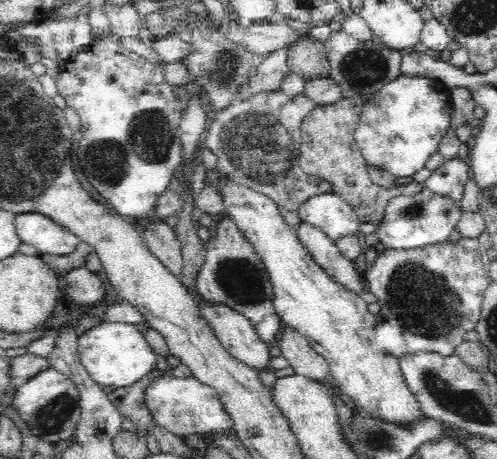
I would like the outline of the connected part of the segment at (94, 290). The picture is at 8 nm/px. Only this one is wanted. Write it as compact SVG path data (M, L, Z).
M85 267L64 274L66 293L78 304L94 304L106 296L102 278Z

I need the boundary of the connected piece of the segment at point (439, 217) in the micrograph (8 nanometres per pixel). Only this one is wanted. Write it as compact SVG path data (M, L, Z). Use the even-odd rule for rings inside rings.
M427 187L414 196L396 196L388 202L383 220L375 231L380 244L388 250L412 250L449 240L462 216L461 203L431 192Z

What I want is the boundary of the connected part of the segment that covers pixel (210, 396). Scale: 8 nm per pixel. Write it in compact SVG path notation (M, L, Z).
M168 366L147 383L143 403L149 410L153 422L182 439L192 434L209 437L215 432L233 428L233 420L224 410L218 393L194 376L176 376L174 367Z

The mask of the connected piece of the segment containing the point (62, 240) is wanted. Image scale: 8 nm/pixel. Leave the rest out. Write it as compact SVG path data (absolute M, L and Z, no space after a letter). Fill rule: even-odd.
M36 210L30 213L23 213L15 216L15 230L19 240L33 246L39 254L50 254L53 256L67 256L72 254L81 241L72 232L66 231L58 224L55 224L48 216L37 214Z

